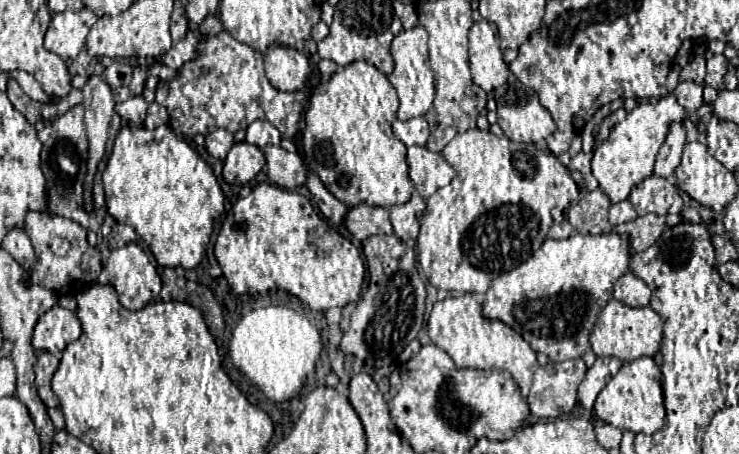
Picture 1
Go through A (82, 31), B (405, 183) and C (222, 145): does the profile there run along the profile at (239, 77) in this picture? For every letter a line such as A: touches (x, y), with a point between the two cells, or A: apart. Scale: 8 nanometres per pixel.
A: apart
B: touches (303, 114)
C: touches (222, 128)

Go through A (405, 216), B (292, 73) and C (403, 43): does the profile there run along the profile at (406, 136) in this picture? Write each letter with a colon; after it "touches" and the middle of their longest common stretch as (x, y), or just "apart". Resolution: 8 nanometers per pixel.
A: apart
B: apart
C: touches (409, 118)

